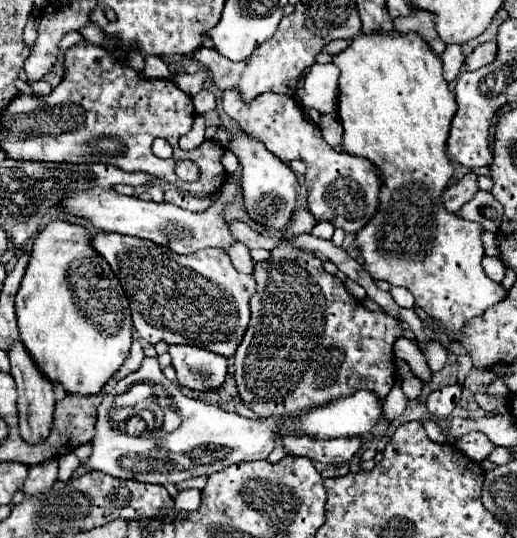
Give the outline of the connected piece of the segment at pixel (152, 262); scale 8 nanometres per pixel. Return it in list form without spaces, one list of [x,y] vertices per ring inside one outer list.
[[[97,233],[91,239],[91,245],[95,245],[95,251],[99,251],[99,255],[103,255],[103,259],[107,259],[107,263],[115,271],[129,299],[133,325],[147,343],[155,345],[159,341],[165,341],[167,345],[195,345],[225,357],[231,357],[235,353],[249,325],[249,299],[255,293],[257,285],[253,275],[243,275],[233,269],[231,259],[223,249],[203,249],[191,255],[177,255],[163,245],[119,233]]]

